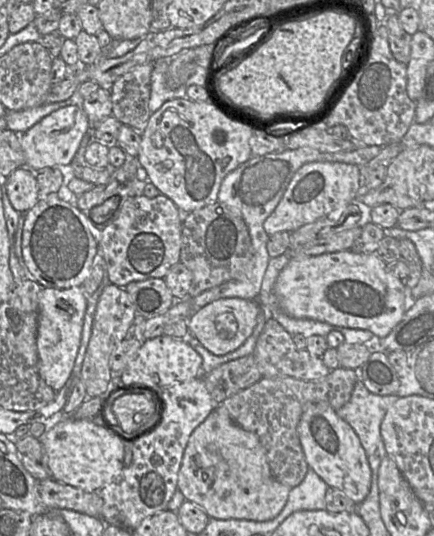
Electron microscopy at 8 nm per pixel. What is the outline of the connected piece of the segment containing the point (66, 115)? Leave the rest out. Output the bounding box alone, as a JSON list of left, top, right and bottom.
[20,102,89,206]

